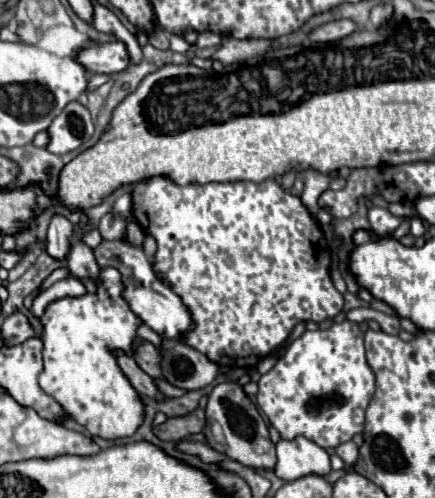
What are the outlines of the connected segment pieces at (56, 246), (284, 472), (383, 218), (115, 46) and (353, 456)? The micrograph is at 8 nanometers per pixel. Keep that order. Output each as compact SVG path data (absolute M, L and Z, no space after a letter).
M52 215L46 243L48 253L56 259L62 259L70 251L70 243L72 243L72 223L64 215Z
M294 439L294 441L280 441L276 445L278 463L274 473L284 481L296 481L306 475L328 475L332 471L330 457L326 449L310 443L308 439Z
M370 207L368 209L368 221L370 221L372 231L384 237L384 235L390 235L402 223L402 217L394 217L384 207Z
M122 41L114 43L98 43L94 47L82 49L76 59L92 73L120 73L130 67L130 55Z
M348 441L348 443L342 443L336 447L336 455L346 463L346 465L354 465L356 459L358 459L358 447L354 441Z

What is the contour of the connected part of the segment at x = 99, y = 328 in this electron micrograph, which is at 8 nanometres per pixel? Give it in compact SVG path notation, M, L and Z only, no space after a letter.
M102 267L96 293L62 297L48 303L42 323L44 371L40 387L64 409L66 417L80 423L90 435L102 439L132 437L144 421L144 403L130 379L122 373L116 351L134 355L138 347L138 327L144 323L122 297L126 285L116 267Z

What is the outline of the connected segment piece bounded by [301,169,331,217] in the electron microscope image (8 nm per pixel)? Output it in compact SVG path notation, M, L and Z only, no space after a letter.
M308 169L304 175L304 189L301 194L302 203L316 217L319 206L319 196L329 189L331 180L328 175L318 173L316 169Z

